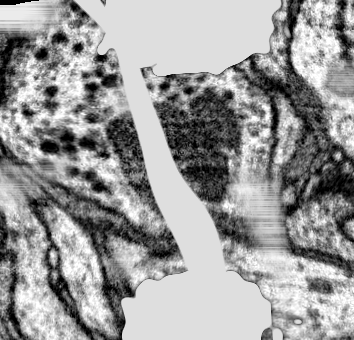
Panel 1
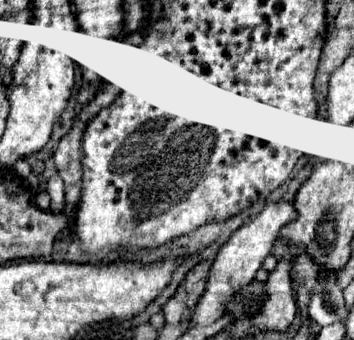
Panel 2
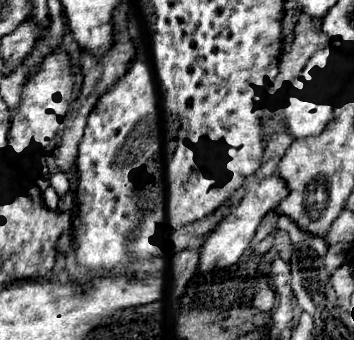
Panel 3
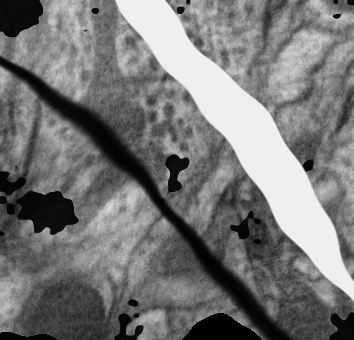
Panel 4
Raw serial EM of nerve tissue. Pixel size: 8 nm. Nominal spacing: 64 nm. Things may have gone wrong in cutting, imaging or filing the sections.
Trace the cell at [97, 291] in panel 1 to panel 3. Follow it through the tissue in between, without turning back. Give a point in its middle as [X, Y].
[226, 246]

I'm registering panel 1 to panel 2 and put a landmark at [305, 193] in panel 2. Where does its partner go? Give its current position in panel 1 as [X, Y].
[6, 177]

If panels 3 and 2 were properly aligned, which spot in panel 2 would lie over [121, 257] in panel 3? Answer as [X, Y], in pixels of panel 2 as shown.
[113, 258]

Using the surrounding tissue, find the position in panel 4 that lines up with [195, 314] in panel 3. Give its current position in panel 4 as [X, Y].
[185, 274]

